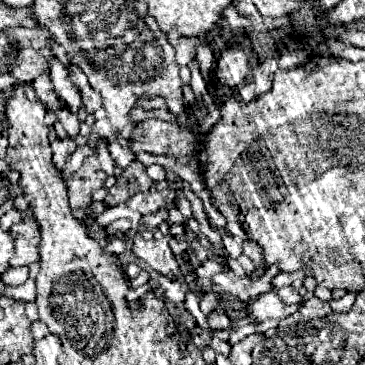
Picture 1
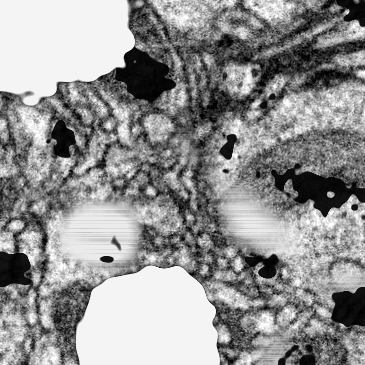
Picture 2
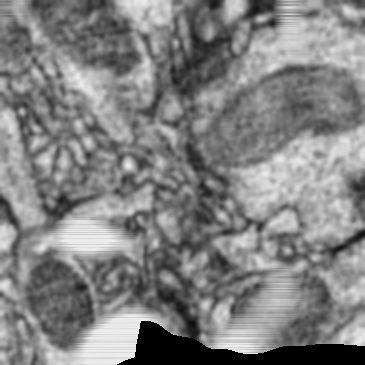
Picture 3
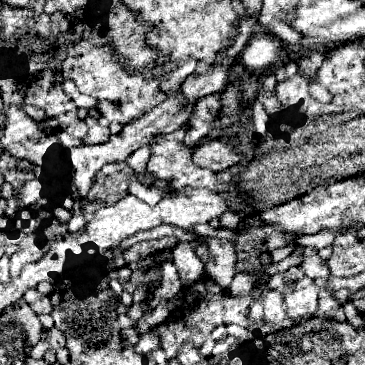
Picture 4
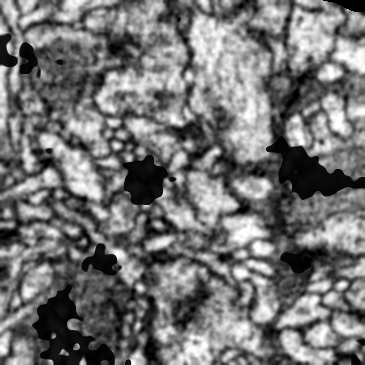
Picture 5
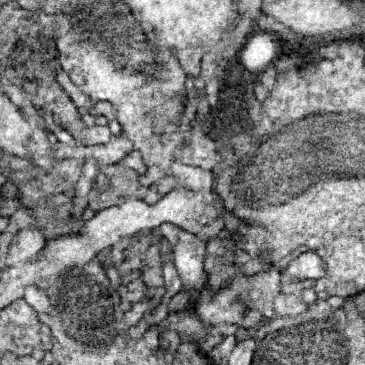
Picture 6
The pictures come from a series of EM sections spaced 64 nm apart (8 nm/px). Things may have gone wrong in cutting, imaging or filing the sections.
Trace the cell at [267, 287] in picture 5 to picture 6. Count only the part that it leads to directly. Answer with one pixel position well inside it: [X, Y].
[223, 297]

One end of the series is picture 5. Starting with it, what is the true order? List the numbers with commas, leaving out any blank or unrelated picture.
5, 4, 6, 3, 1, 2

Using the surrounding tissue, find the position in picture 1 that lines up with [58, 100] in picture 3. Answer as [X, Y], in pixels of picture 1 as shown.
[85, 108]

